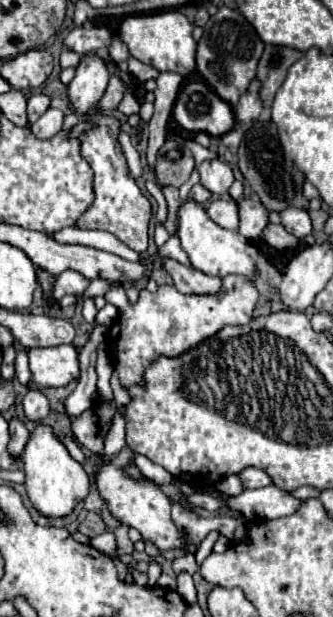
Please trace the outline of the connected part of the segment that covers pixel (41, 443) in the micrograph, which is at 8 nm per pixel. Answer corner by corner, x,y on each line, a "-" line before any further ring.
39,423
33,431
25,451
23,451
23,471
25,471
25,489
31,505
43,517
65,517
73,513
75,505
85,499
89,493
89,479
81,463
71,459
65,445
51,433
51,427

